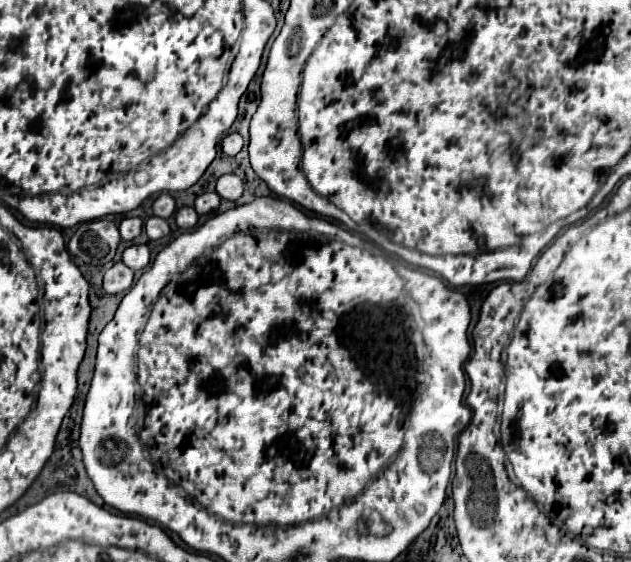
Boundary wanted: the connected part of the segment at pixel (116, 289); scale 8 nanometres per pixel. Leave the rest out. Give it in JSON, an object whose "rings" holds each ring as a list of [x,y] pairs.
{"rings":[[[115,263],[109,271],[105,271],[105,277],[103,277],[103,289],[105,293],[121,293],[121,291],[127,291],[129,287],[133,285],[133,271],[123,263]]]}

